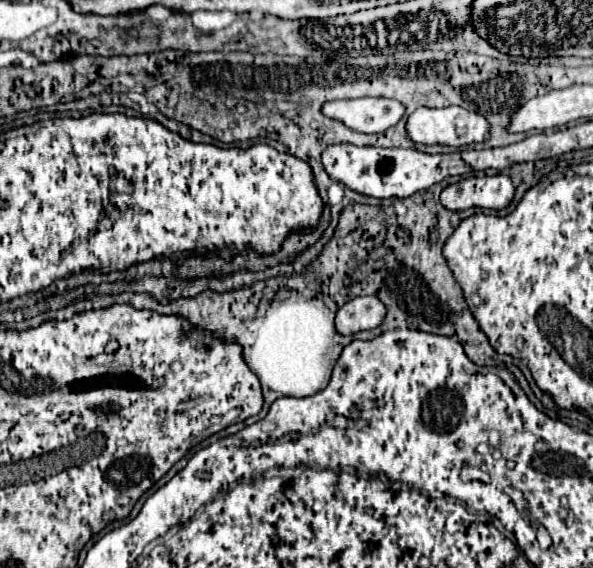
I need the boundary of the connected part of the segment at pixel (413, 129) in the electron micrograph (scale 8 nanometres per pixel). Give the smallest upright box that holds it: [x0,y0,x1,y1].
[407,106,491,148]

